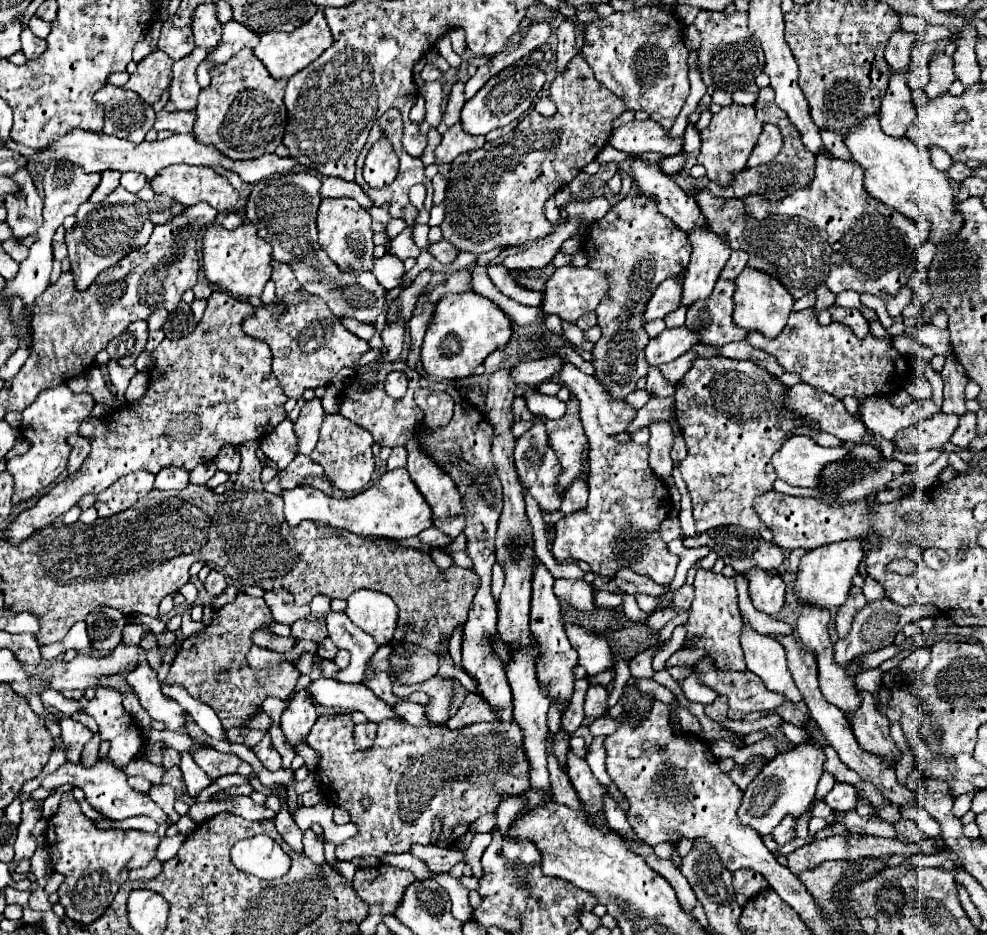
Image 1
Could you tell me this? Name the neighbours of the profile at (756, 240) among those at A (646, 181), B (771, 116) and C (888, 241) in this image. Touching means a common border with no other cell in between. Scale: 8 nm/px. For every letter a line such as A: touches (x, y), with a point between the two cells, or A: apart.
A: touches (700, 210)
B: touches (727, 198)
C: touches (800, 217)

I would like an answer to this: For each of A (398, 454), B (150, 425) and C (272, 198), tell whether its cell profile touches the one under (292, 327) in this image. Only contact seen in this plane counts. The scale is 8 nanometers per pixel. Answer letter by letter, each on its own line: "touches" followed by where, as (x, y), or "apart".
A: apart
B: touches (269, 350)
C: touches (305, 289)

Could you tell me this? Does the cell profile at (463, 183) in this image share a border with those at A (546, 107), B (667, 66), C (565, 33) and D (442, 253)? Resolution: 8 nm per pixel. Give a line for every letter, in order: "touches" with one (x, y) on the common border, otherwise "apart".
A: touches (546, 116)
B: touches (601, 83)
C: touches (568, 64)
D: touches (452, 244)

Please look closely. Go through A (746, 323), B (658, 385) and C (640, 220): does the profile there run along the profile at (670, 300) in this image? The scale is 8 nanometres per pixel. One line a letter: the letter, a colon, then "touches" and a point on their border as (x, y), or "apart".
A: apart
B: apart
C: touches (655, 290)

